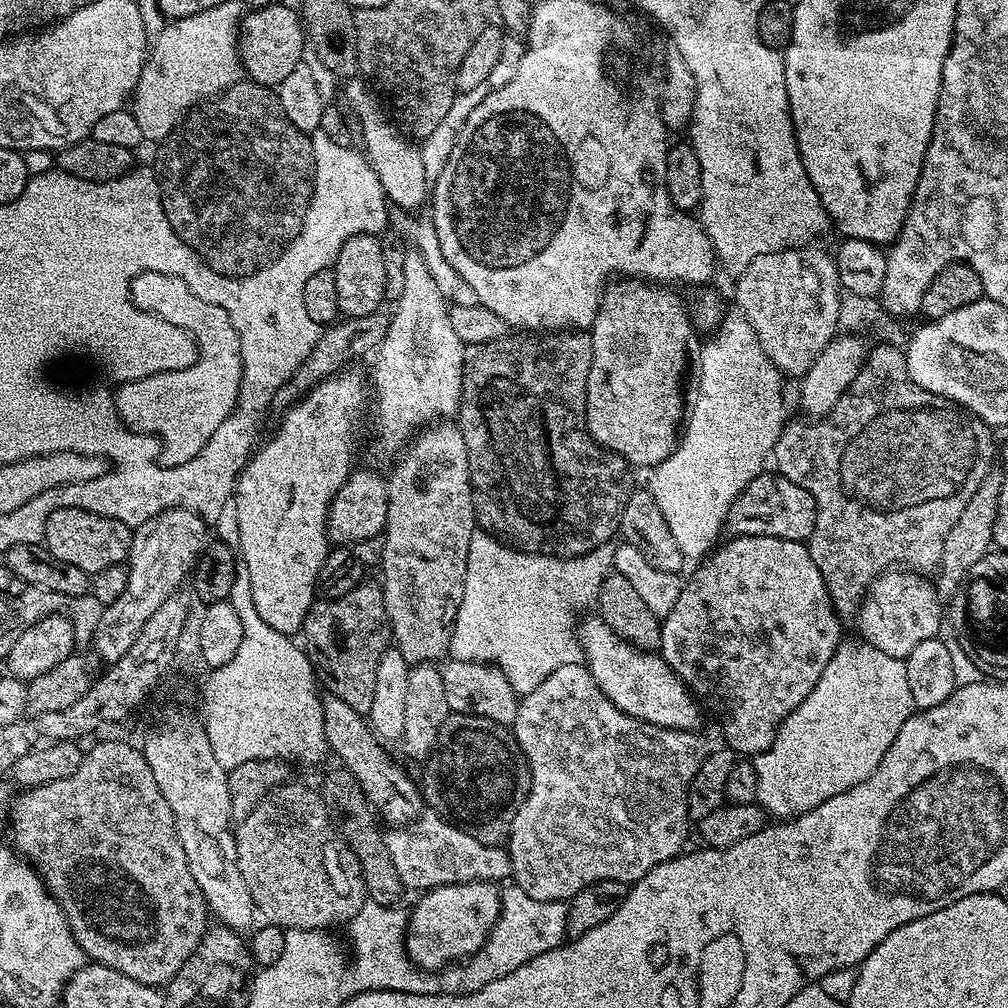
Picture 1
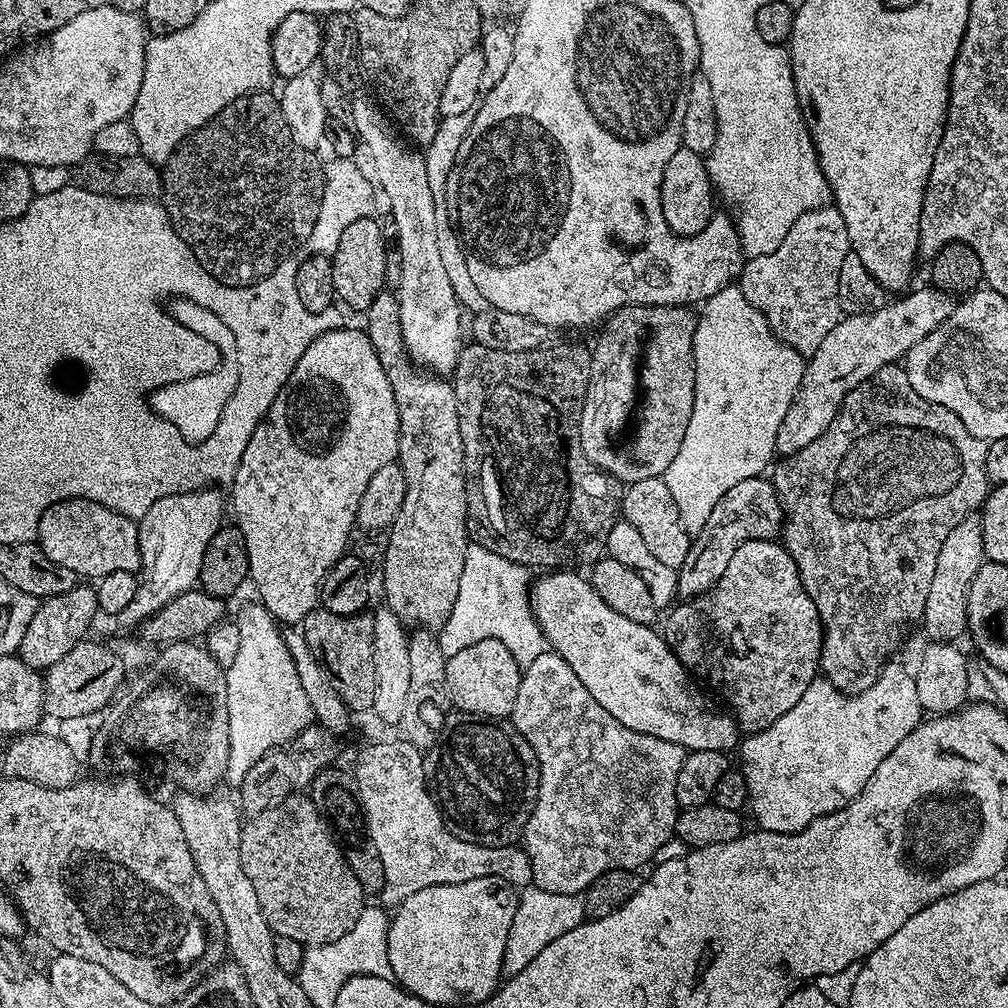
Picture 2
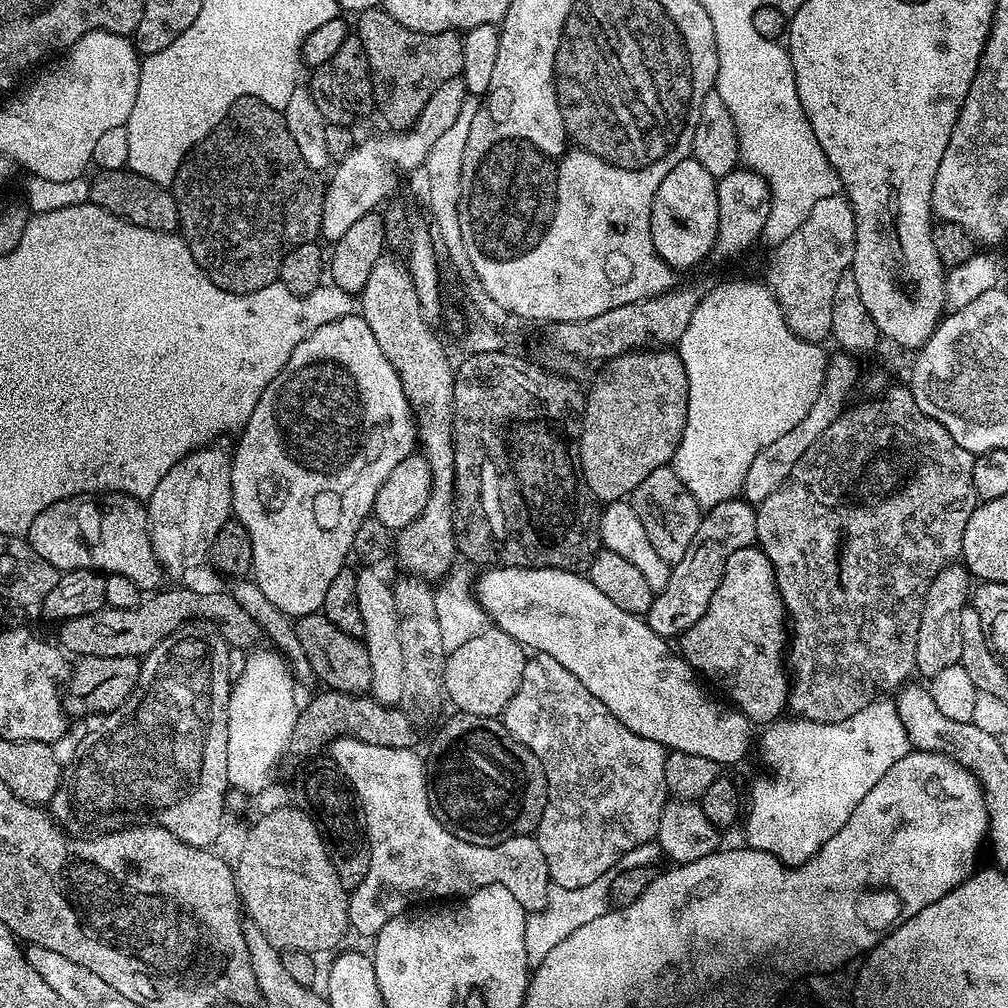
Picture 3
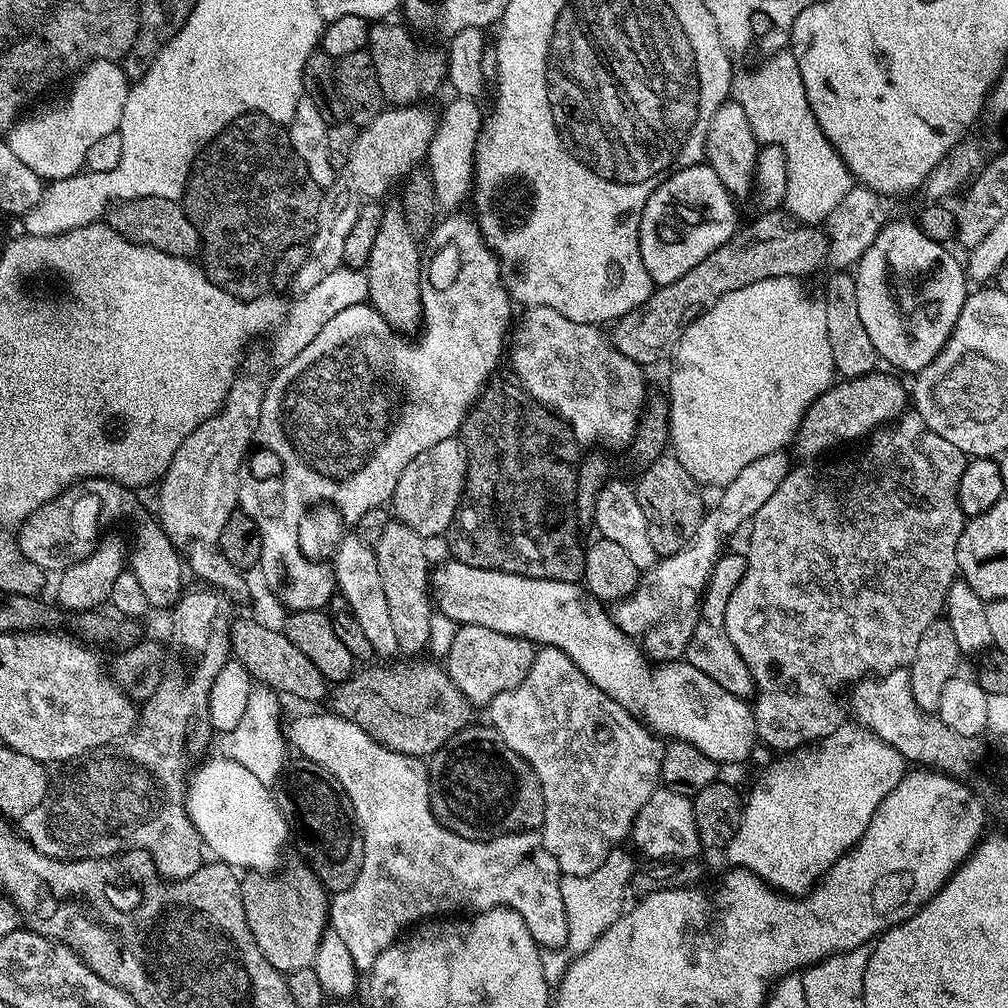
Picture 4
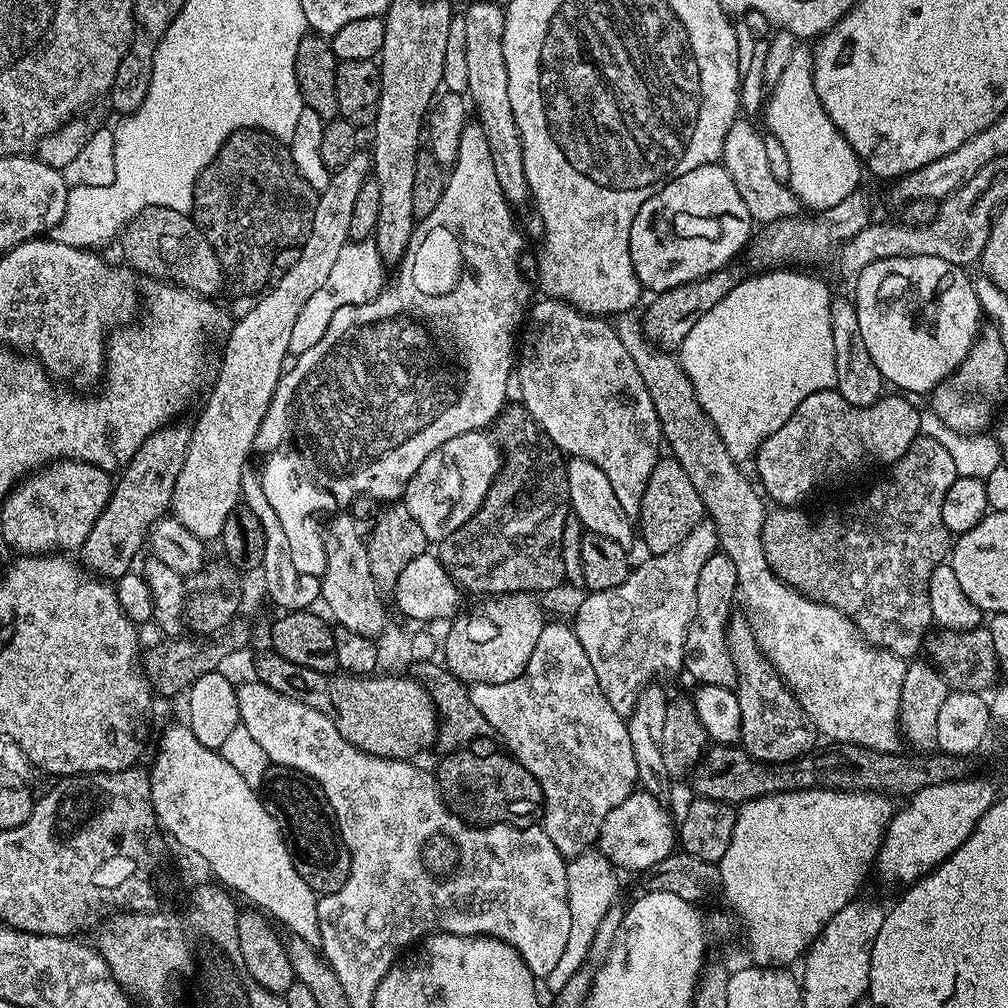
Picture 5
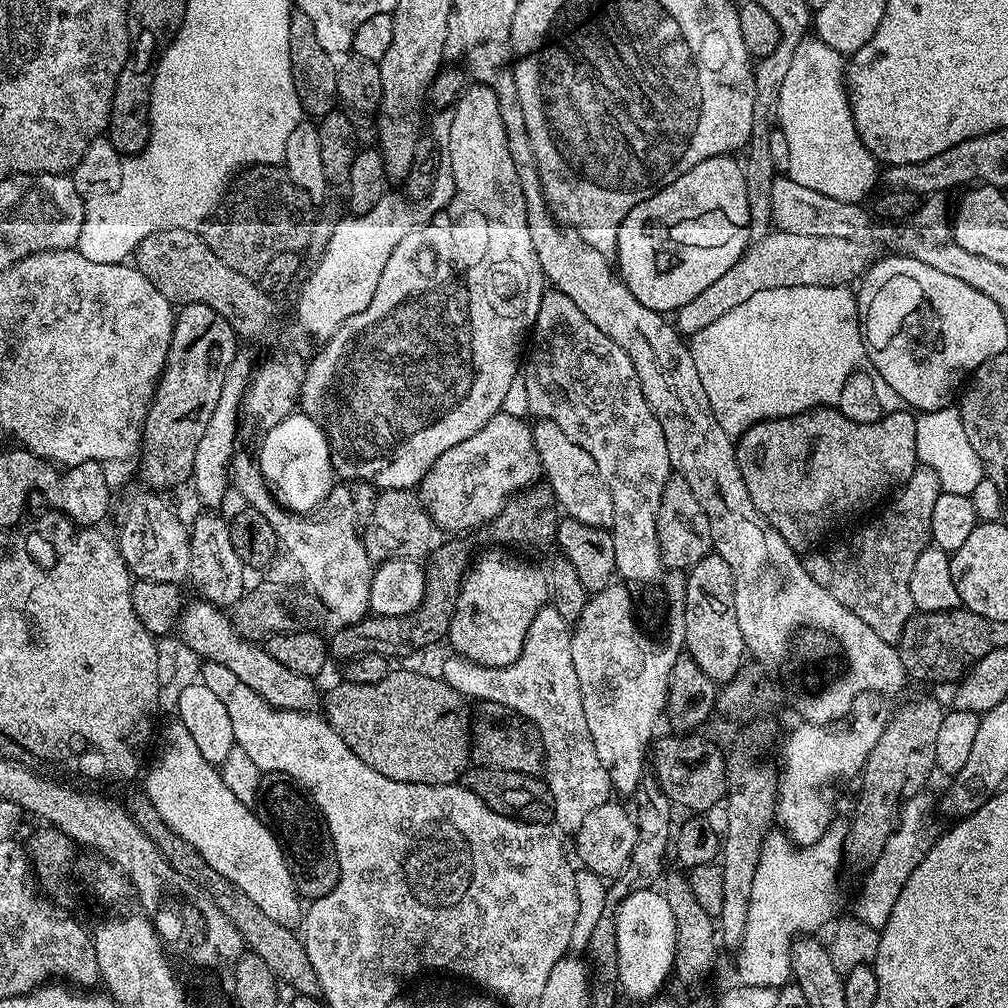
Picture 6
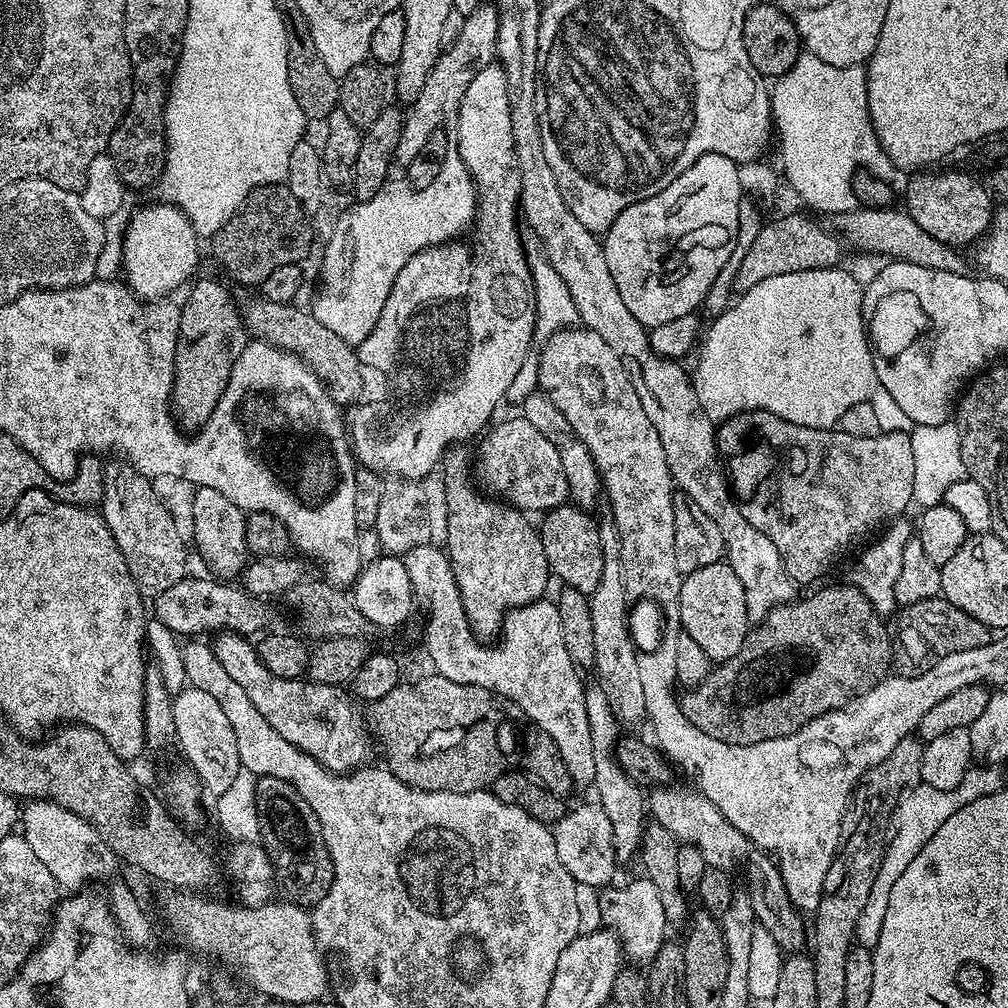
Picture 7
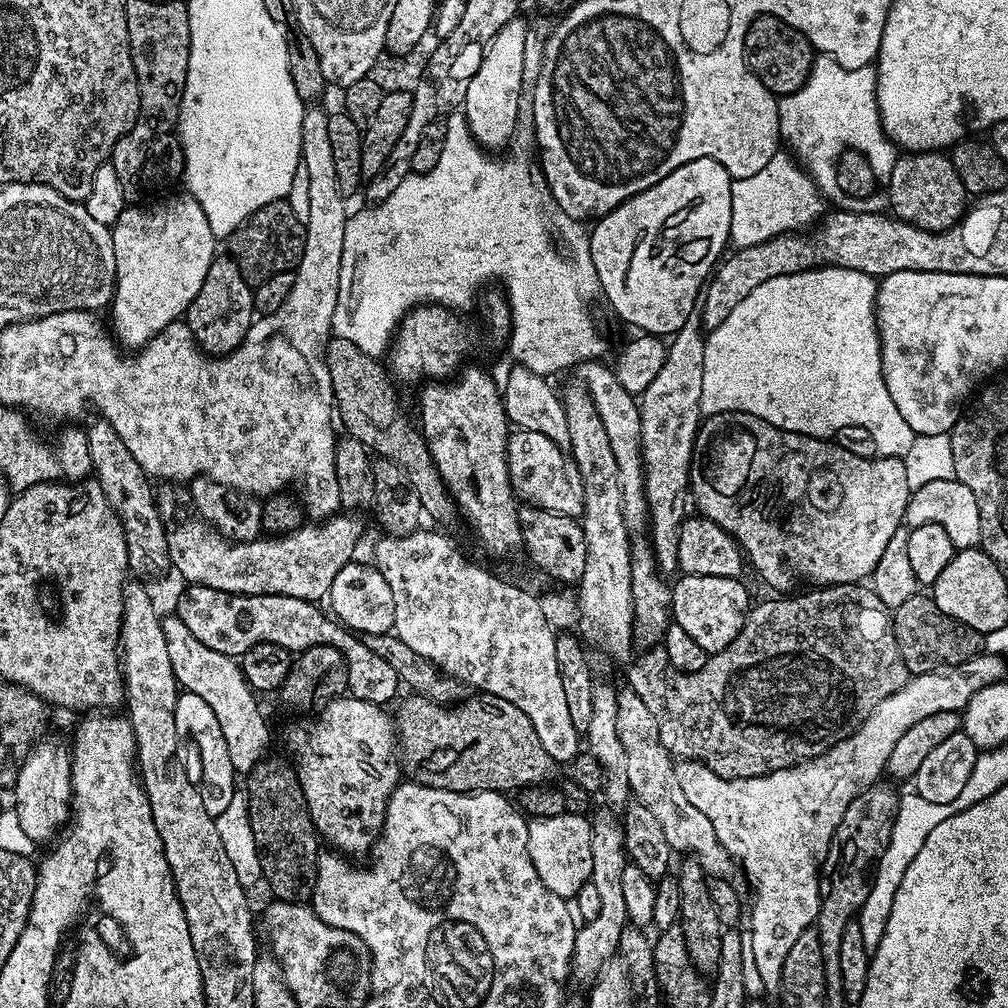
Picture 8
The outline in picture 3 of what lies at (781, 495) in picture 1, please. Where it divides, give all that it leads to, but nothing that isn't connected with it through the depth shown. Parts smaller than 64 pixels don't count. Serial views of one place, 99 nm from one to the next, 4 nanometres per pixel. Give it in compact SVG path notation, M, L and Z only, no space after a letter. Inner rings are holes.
M723 500L707 509L701 515L692 548L686 550L678 563L671 565L670 582L666 582L664 589L652 597L652 605L646 613L650 630L665 638L683 636L694 622L698 622L698 618L702 618L702 614L706 614L706 606L710 606L710 598L714 598L714 590L718 590L718 582L722 582L726 558L730 558L734 550L751 548L755 544L756 508L747 500Z

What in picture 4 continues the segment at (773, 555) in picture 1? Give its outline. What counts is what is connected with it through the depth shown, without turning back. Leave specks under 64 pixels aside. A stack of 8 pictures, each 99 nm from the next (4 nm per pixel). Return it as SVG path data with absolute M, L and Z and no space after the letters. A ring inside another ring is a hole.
M725 551L717 557L710 578L702 591L702 599L698 604L696 629L688 643L686 659L689 664L702 670L702 674L706 674L706 678L714 678L714 682L718 682L718 686L722 686L722 690L741 698L748 698L754 692L752 675L746 662L742 660L742 654L738 654L738 650L734 650L734 642L730 642L724 629L726 602L730 602L730 594L734 594L738 582L742 582L748 562L741 553L739 556L736 552L727 552Z

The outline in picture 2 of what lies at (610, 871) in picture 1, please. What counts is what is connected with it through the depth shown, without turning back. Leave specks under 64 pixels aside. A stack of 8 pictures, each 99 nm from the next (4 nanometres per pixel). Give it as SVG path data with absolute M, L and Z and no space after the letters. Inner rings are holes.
M554 650L538 654L523 669L510 724L524 735L540 767L538 798L522 837L535 887L550 890L550 894L578 896L604 872L619 868L640 870L647 860L656 860L658 846L673 839L676 830L676 783L685 748L666 742L666 738L654 738L622 726L610 710L594 702L594 694L582 686L578 674Z

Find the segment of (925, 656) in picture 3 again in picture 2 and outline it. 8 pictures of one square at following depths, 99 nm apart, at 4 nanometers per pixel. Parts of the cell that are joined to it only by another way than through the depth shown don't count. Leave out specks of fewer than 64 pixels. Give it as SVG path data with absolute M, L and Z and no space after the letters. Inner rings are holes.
M979 515L967 516L950 534L946 534L946 542L942 542L942 550L938 550L938 563L934 566L934 578L930 581L930 590L926 593L926 606L922 617L924 632L932 642L952 642L955 636L964 636L968 627L968 595L970 582L974 582L974 574L986 562L984 543L982 542L982 526Z

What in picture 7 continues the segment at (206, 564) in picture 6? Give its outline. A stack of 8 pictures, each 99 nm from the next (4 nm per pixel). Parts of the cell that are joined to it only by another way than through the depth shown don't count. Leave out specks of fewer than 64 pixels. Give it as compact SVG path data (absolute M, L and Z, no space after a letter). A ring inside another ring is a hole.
M196 488L195 491L193 491L192 496L192 536L190 532L190 540L192 543L192 540L194 543L196 543L196 548L198 551L200 551L200 556L202 559L205 560L206 563L208 563L207 571L211 573L213 577L216 578L236 578L243 573L246 565L249 563L250 555L247 550L247 544L246 544L246 514L245 512L240 509L236 504L232 504L230 502L230 498L226 498L223 496L223 494L218 494L218 490L214 490L213 488Z

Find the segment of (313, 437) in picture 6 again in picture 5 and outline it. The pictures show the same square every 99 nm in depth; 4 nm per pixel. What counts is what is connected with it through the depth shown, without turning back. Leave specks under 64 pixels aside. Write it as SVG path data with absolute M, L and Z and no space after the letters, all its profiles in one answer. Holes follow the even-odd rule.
M282 448L271 451L259 473L258 479L263 494L271 508L278 515L282 530L286 532L287 545L290 547L290 560L294 568L302 574L321 577L326 568L324 522L319 516L333 515L338 501L327 487L318 486L312 478L305 460L296 452Z

